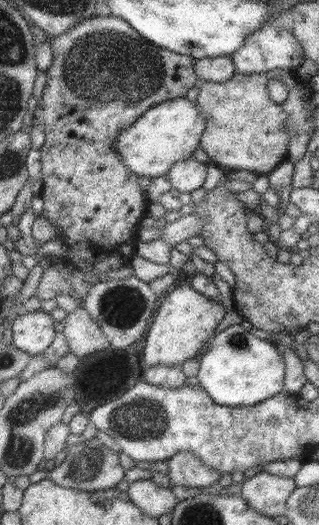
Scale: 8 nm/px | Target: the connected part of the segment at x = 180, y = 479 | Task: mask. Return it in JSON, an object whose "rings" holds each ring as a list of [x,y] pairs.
{"rings":[[[184,451],[170,457],[169,473],[172,486],[184,485],[190,488],[217,486],[224,474],[222,471],[202,464],[201,458],[194,453]]]}

